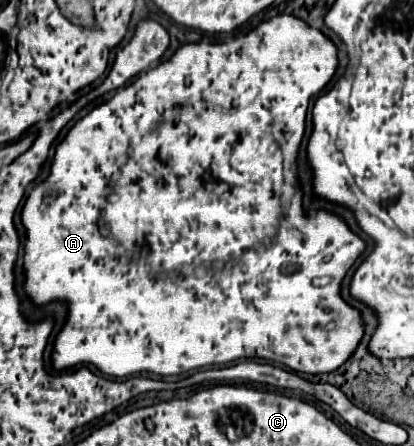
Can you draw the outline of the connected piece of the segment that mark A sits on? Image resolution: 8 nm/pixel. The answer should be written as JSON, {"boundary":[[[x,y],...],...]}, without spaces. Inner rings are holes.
{"boundary":[[[274,16],[266,22],[258,23],[248,34],[230,35],[223,42],[184,44],[170,60],[148,70],[130,86],[116,90],[108,102],[96,106],[88,116],[74,124],[68,136],[56,146],[50,176],[34,186],[22,210],[22,222],[26,228],[24,288],[34,304],[66,300],[70,306],[68,320],[54,342],[52,364],[56,370],[72,368],[76,364],[94,364],[100,372],[116,378],[144,372],[174,376],[204,366],[228,364],[240,358],[262,358],[280,362],[296,372],[322,374],[336,370],[352,356],[354,348],[362,340],[364,328],[360,312],[340,298],[340,282],[354,260],[364,252],[366,244],[352,230],[348,230],[342,218],[334,214],[320,210],[306,218],[302,212],[301,191],[283,208],[283,216],[280,216],[282,212],[278,200],[284,180],[282,146],[296,146],[298,150],[304,135],[308,100],[330,82],[336,66],[336,46],[320,30],[310,28],[294,16]],[[296,120],[300,120],[300,128],[294,126]],[[108,240],[122,246],[122,250],[118,250],[116,254],[108,254]]]}

